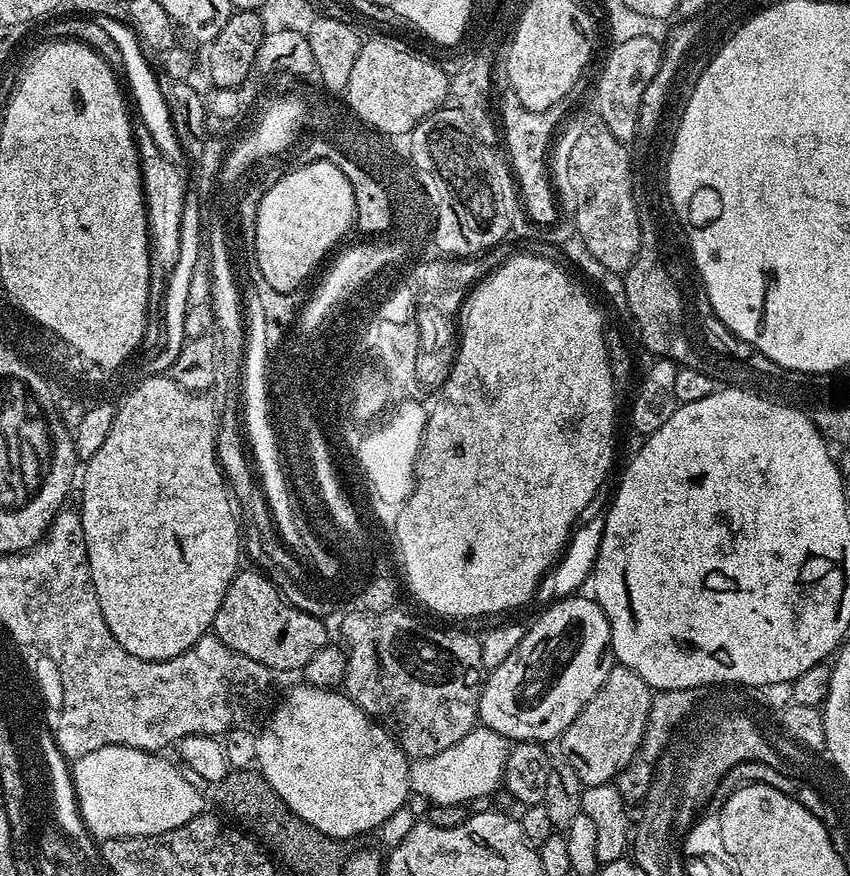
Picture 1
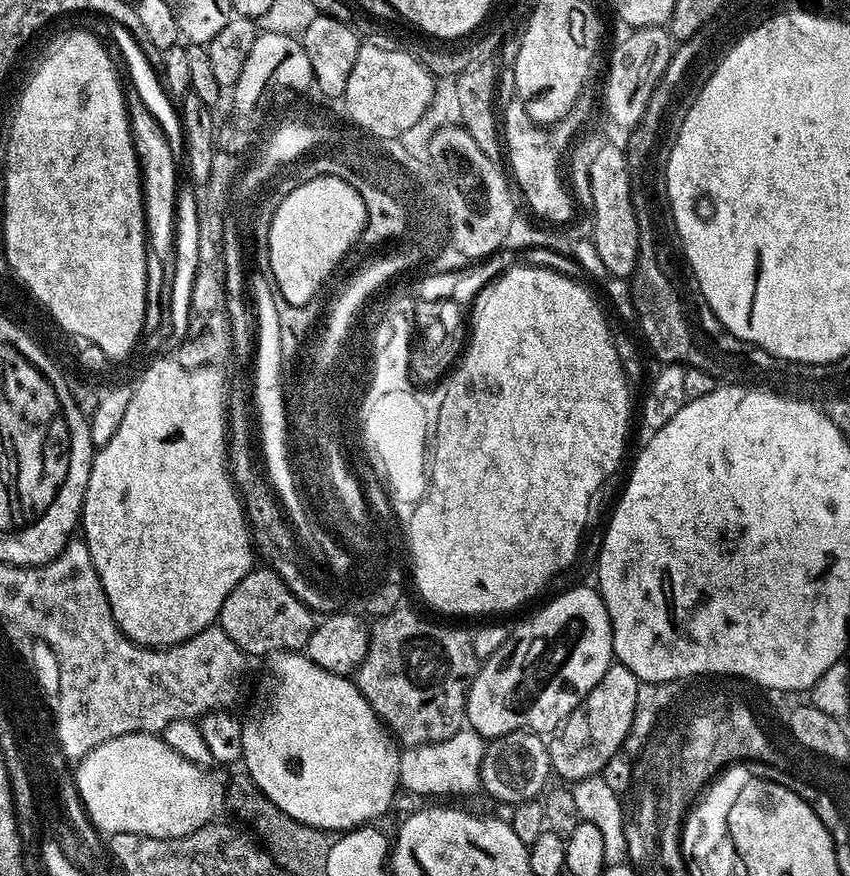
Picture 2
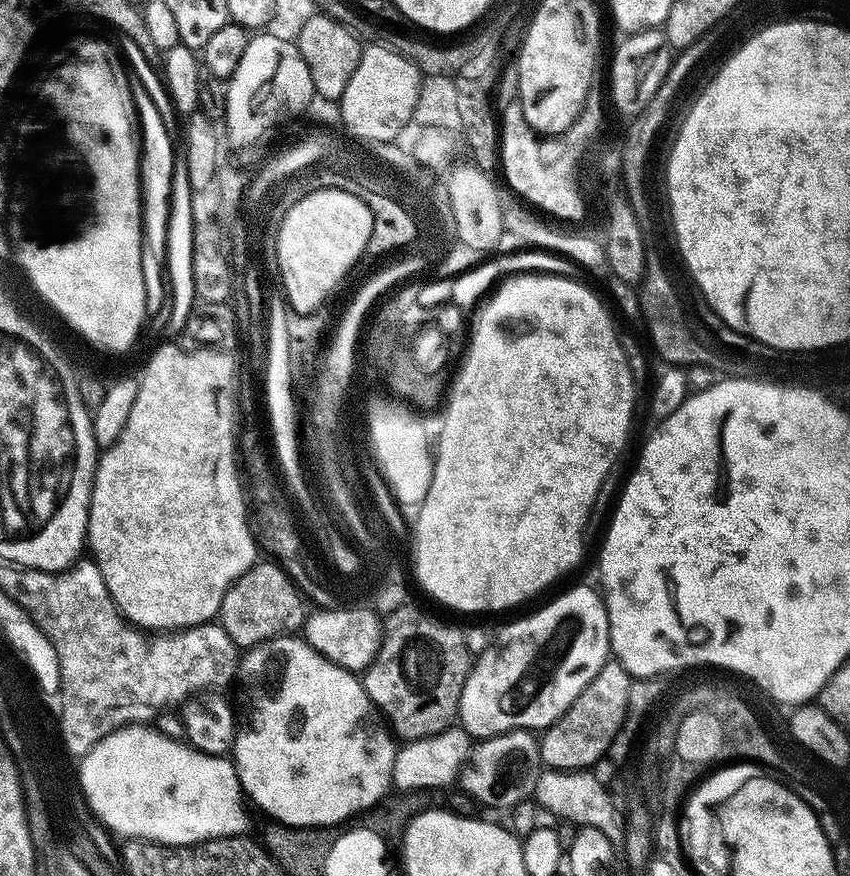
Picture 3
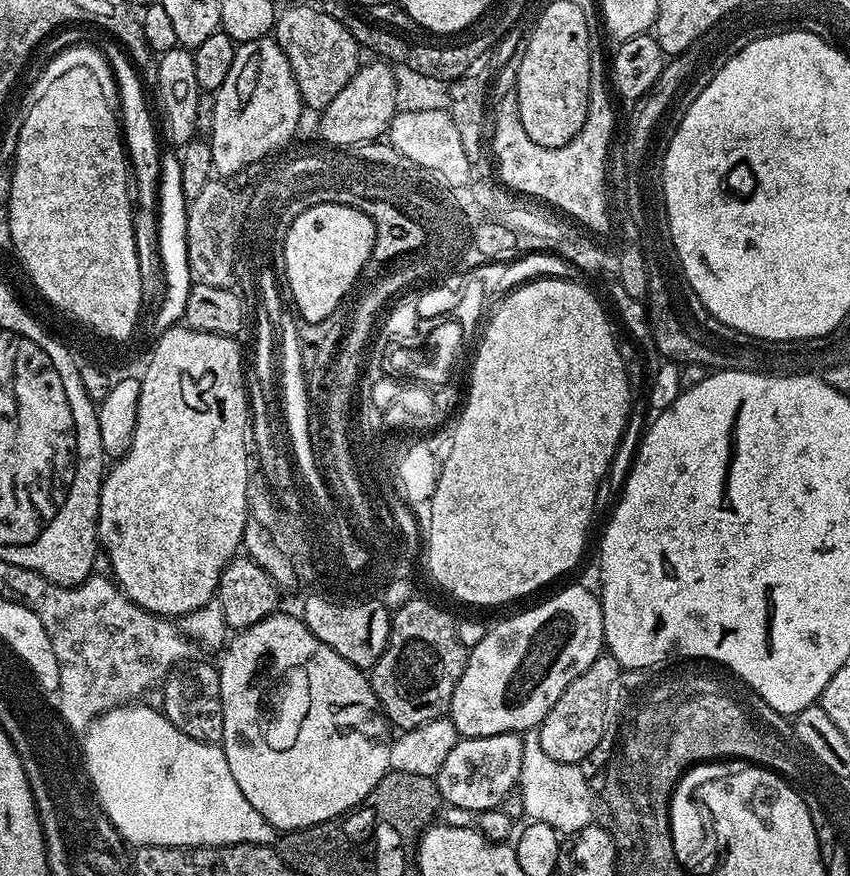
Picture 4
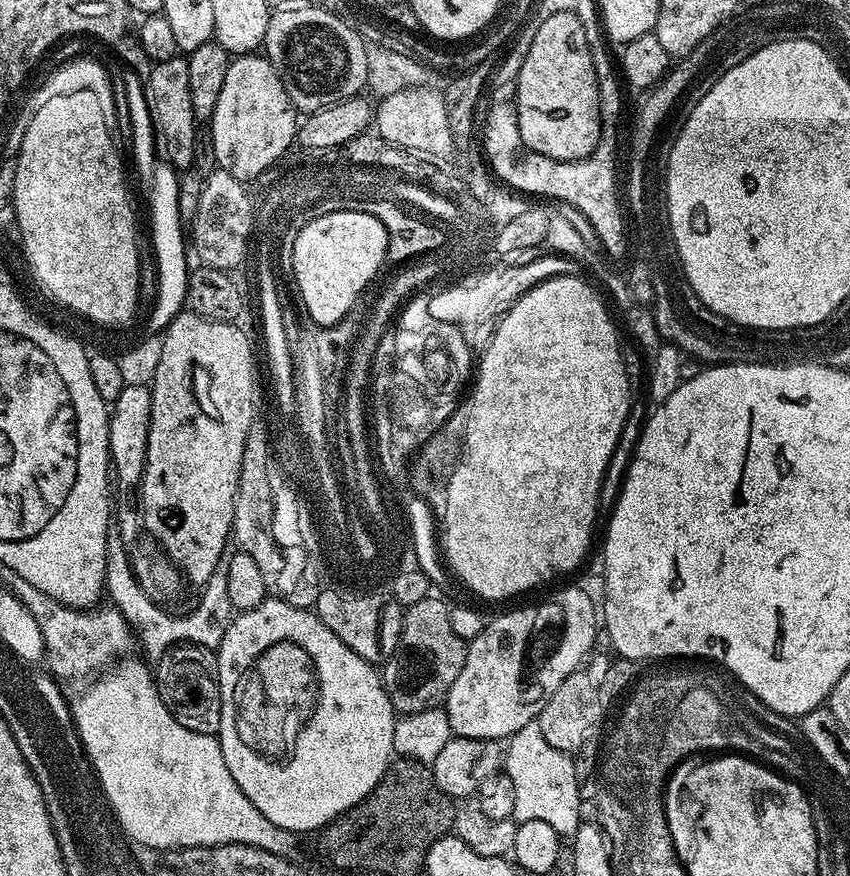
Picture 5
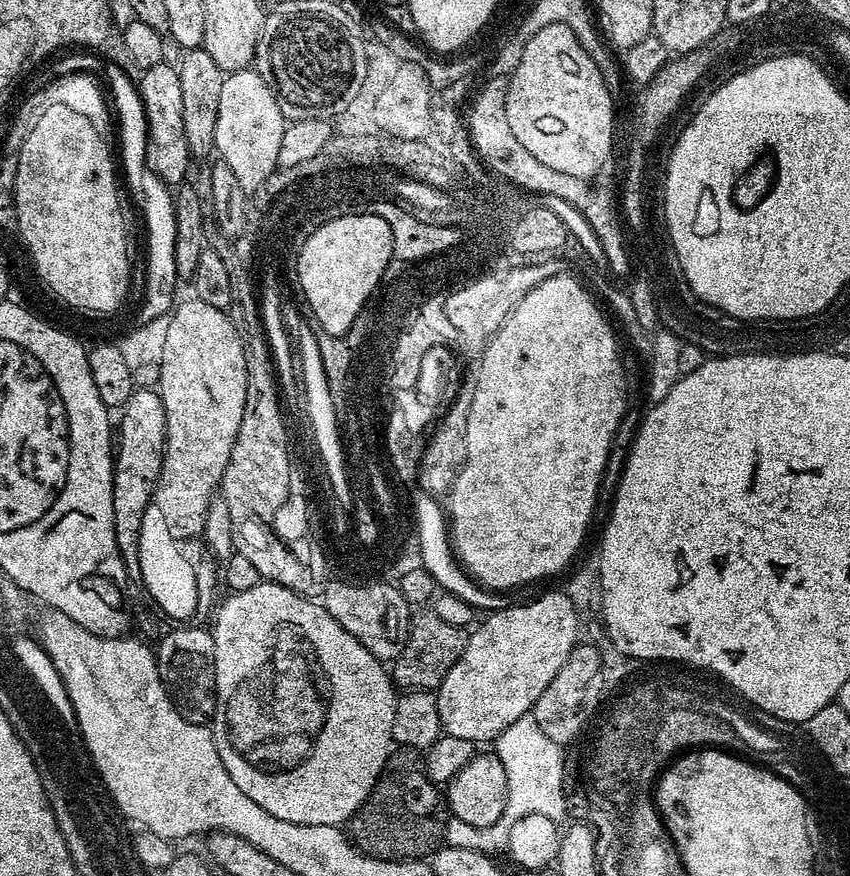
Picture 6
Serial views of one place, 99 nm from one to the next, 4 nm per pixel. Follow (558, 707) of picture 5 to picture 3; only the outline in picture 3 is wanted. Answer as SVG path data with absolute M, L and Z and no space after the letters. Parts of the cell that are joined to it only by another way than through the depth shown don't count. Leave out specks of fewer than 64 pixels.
M609 662L598 670L596 677L574 698L574 702L548 728L540 741L540 763L545 769L562 772L588 770L599 759L609 755L608 747L616 740L624 724L624 714L630 706L629 692L633 677L621 664Z

